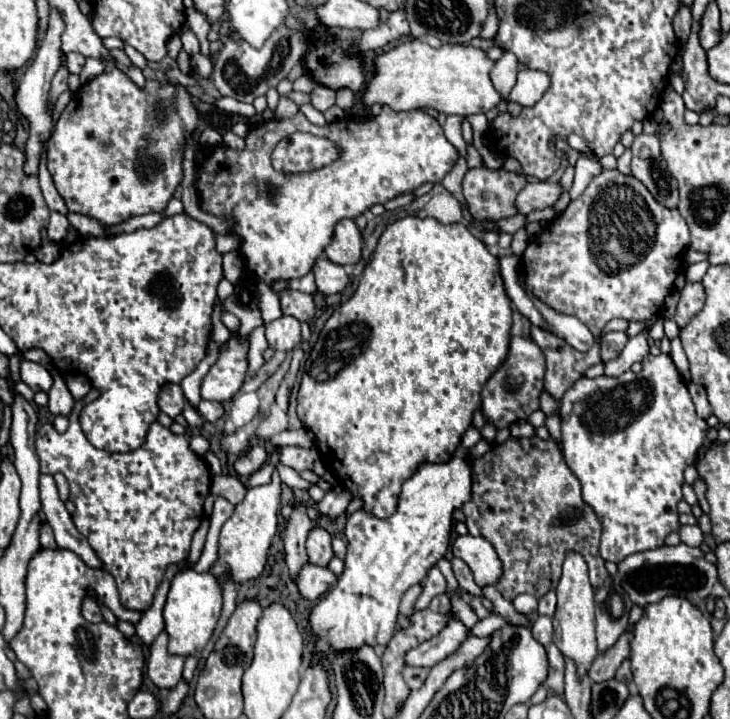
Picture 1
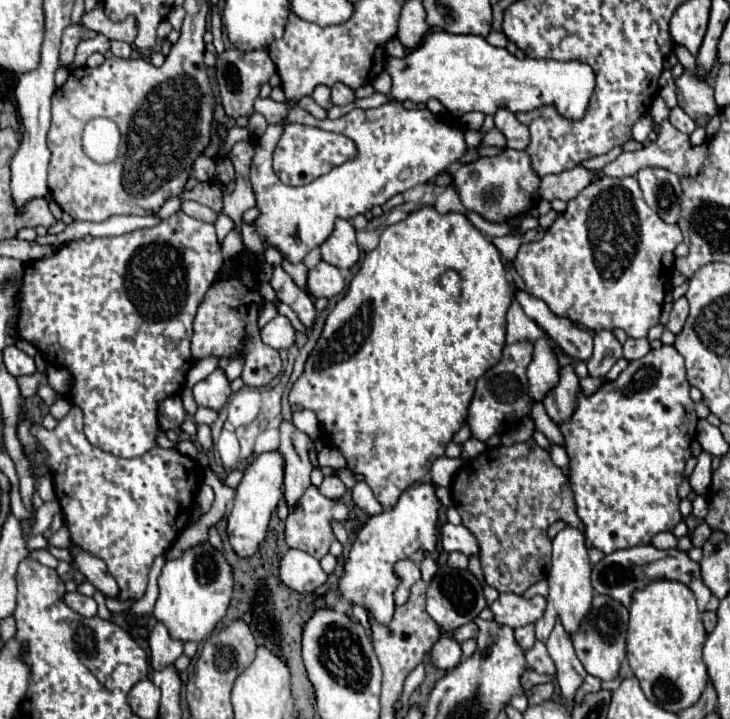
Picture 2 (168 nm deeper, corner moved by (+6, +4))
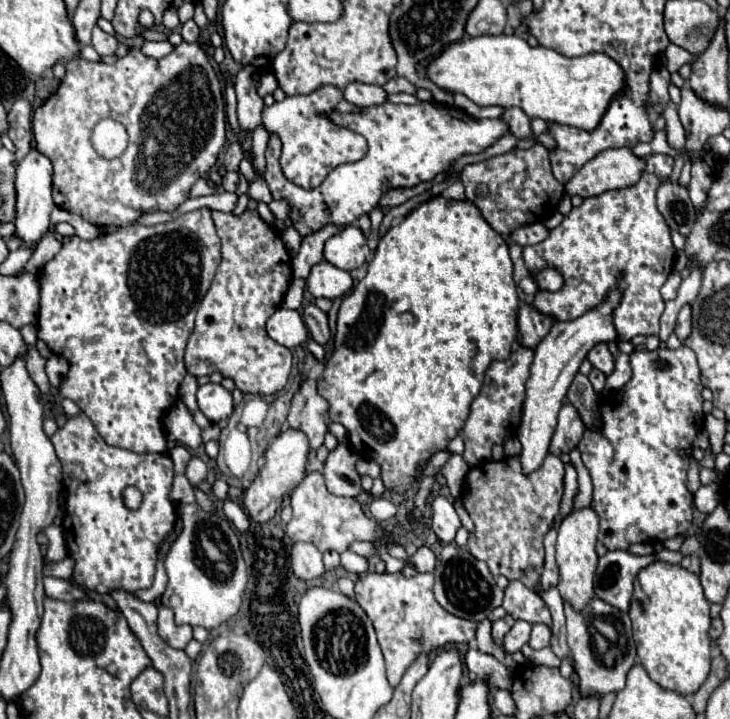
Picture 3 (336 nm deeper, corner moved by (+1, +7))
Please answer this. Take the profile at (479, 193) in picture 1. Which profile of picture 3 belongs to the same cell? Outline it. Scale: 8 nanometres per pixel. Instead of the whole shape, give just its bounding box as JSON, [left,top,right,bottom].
[460,143,564,237]

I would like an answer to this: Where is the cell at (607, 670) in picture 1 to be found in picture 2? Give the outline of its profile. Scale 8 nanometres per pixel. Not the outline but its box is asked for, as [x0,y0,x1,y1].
[575,674,601,702]

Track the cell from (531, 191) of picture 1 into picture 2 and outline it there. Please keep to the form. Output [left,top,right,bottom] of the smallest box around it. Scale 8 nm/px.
[537,166,593,202]

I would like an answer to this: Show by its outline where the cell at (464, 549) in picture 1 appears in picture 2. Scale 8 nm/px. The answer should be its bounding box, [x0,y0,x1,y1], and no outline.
[441,524,479,556]

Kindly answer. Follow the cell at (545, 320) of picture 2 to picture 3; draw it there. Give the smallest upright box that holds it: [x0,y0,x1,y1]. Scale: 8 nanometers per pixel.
[588,343,614,375]

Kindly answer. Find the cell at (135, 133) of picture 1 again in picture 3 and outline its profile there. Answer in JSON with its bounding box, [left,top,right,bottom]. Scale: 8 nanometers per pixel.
[32,41,226,227]

